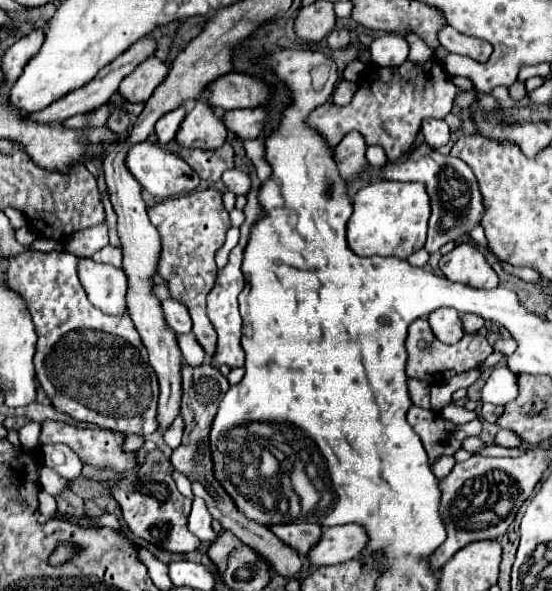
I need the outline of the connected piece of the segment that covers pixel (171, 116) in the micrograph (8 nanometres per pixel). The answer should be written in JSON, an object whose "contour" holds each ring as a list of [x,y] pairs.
{"contour":[[[178,107],[178,109],[166,113],[162,119],[158,119],[156,133],[158,133],[158,143],[160,145],[168,145],[170,141],[174,141],[174,135],[176,135],[180,123],[184,121],[184,117],[186,117],[186,109]]]}

